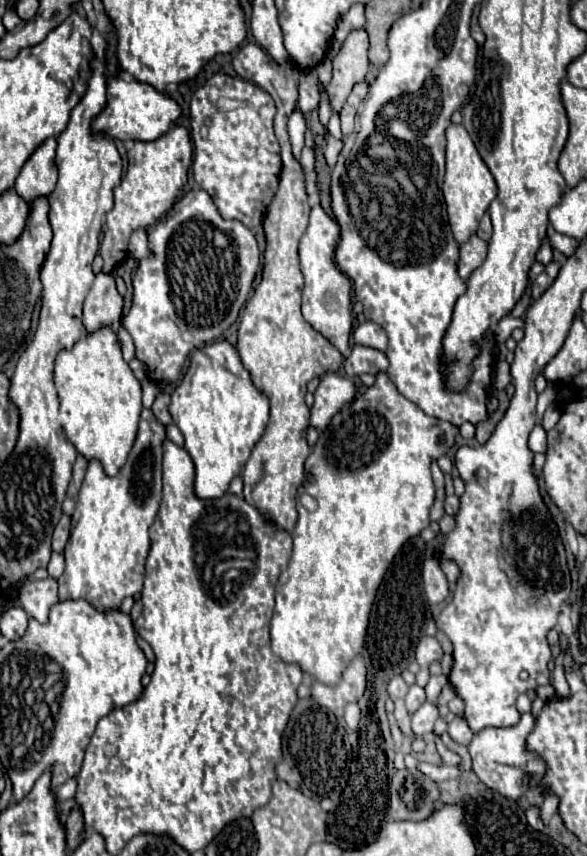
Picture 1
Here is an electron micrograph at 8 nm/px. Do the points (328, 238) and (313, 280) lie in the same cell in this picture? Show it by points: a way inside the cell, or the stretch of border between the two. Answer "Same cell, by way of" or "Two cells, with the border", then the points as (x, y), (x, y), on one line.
Same cell, by way of (321, 258)

